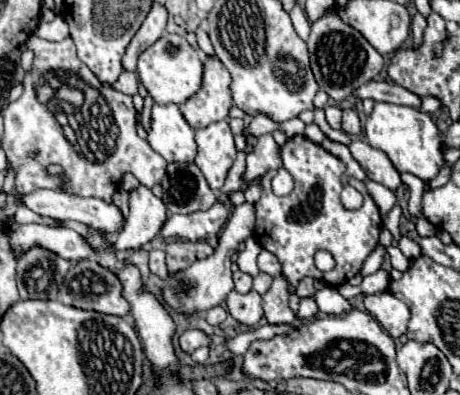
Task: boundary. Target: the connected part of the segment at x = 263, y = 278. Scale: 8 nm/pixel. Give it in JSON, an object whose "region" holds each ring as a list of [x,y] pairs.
{"region":[[[258,273],[258,277],[253,279],[253,289],[256,289],[260,295],[264,295],[268,291],[270,283],[272,283],[272,277],[268,273]]]}

